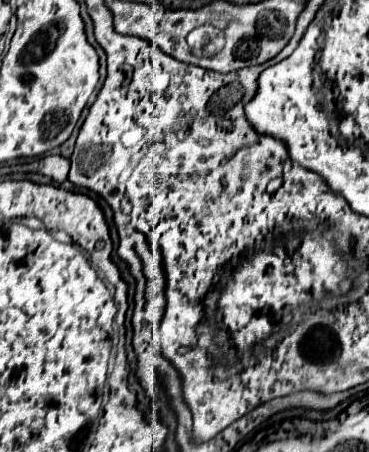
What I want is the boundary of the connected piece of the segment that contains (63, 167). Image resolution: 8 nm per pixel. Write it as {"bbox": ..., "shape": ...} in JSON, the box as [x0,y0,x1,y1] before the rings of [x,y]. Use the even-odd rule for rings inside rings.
{"bbox":[39,156,69,182],"shape":[[[45,156],[43,158],[43,166],[39,168],[39,172],[43,176],[53,178],[55,182],[65,182],[67,174],[69,174],[69,160],[63,156]]]}

